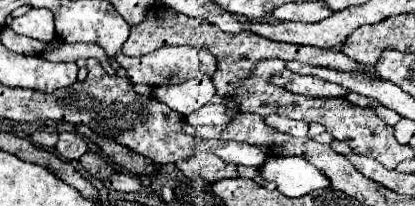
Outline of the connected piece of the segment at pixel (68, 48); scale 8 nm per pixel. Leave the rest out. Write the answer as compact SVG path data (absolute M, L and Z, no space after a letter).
M63 43L61 47L53 49L53 51L45 51L41 53L41 59L45 61L53 61L53 63L65 63L65 61L77 61L77 59L89 59L95 57L103 69L107 73L117 73L109 61L109 57L105 55L105 51L99 45L91 45L91 43Z

